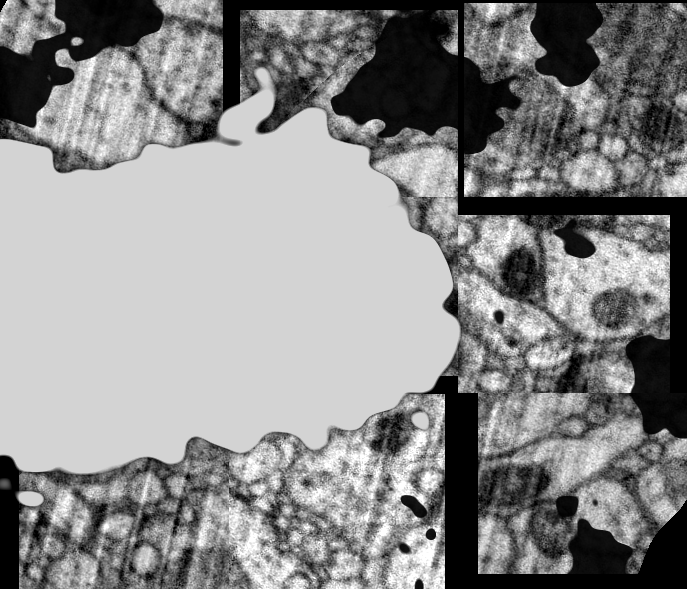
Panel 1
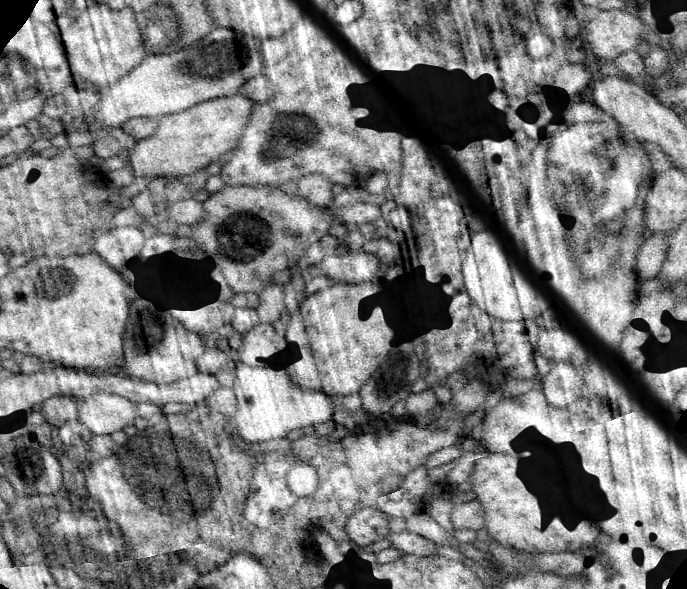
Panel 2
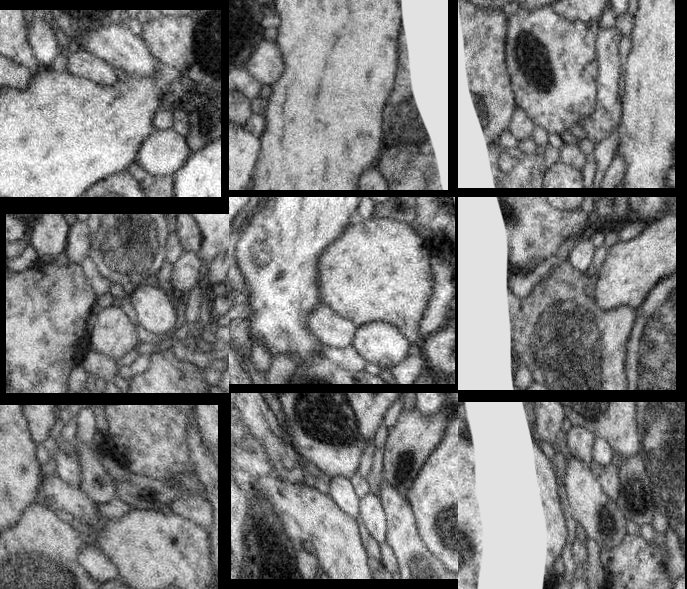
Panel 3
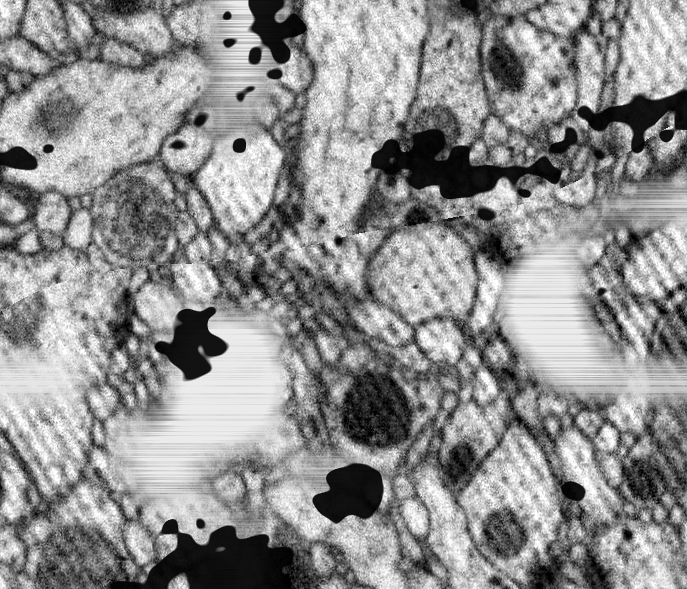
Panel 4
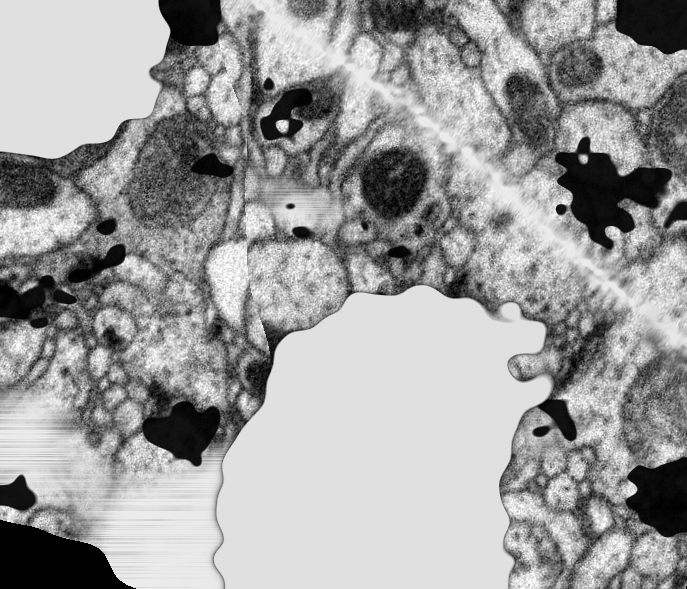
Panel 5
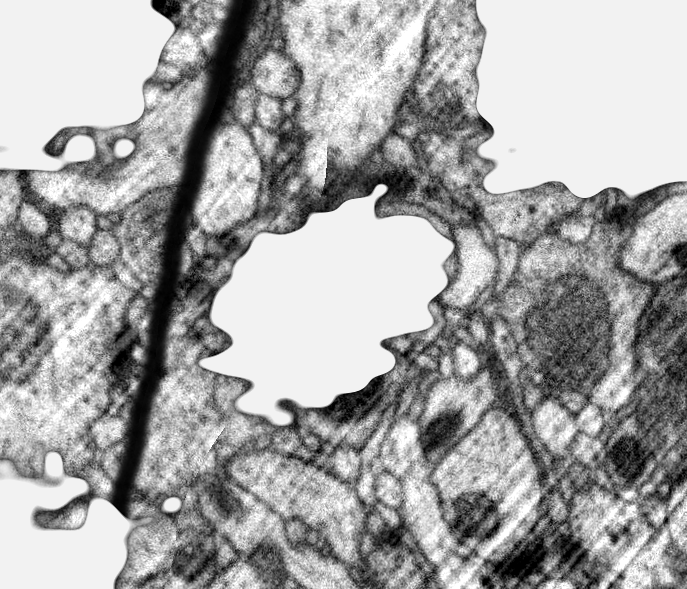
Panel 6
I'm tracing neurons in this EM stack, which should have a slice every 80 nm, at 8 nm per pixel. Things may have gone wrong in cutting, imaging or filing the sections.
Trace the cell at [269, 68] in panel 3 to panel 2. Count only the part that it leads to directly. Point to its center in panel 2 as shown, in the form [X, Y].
[563, 387]

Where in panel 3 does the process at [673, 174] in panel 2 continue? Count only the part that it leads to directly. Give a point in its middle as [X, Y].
[8, 34]

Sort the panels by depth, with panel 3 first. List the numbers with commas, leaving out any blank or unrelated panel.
3, 4, 6, 5, 1, 2

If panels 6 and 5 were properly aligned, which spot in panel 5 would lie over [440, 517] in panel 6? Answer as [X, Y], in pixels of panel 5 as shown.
[337, 2]

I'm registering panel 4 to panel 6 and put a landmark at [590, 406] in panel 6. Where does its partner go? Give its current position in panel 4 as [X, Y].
[607, 423]

